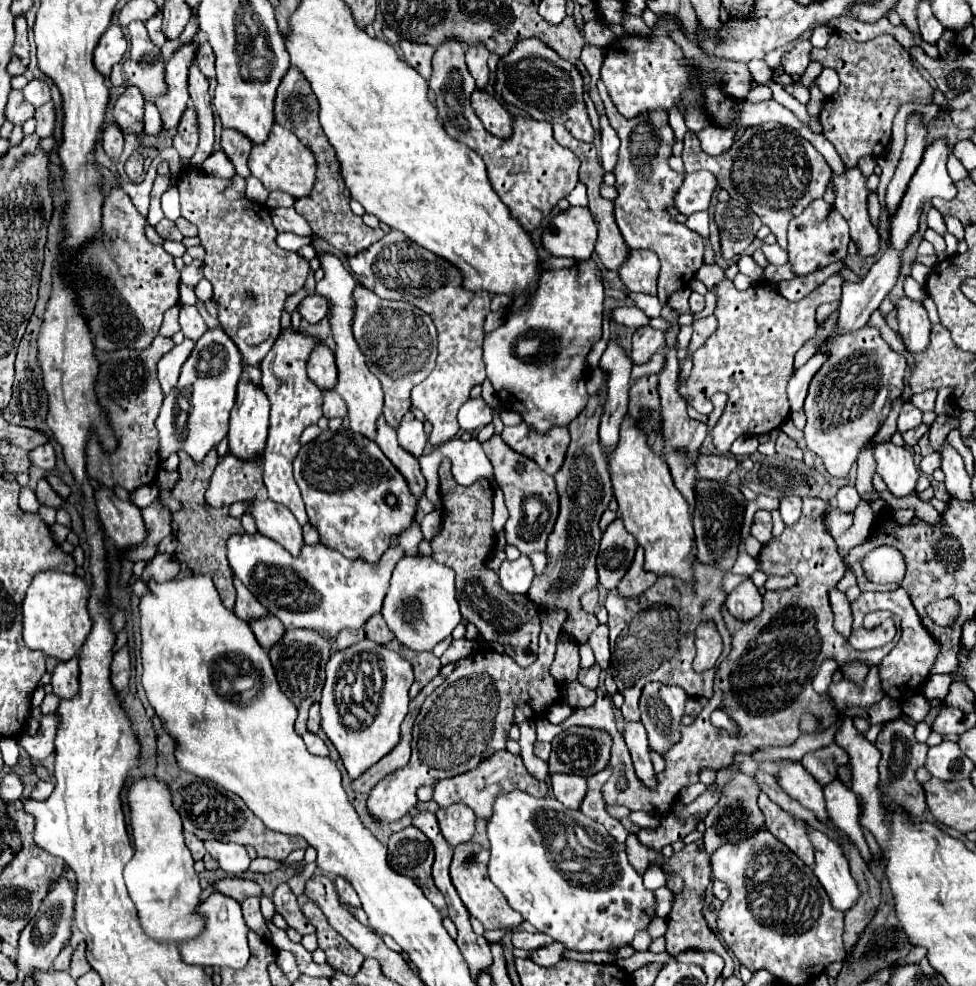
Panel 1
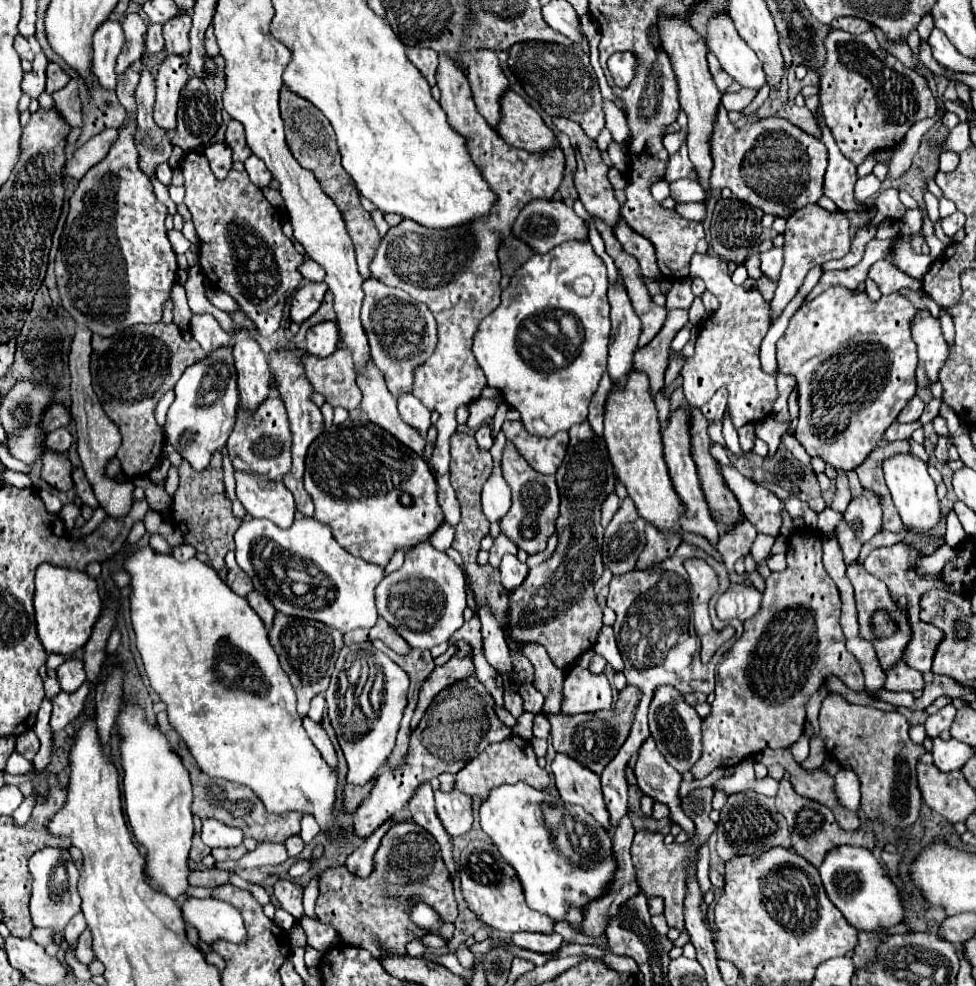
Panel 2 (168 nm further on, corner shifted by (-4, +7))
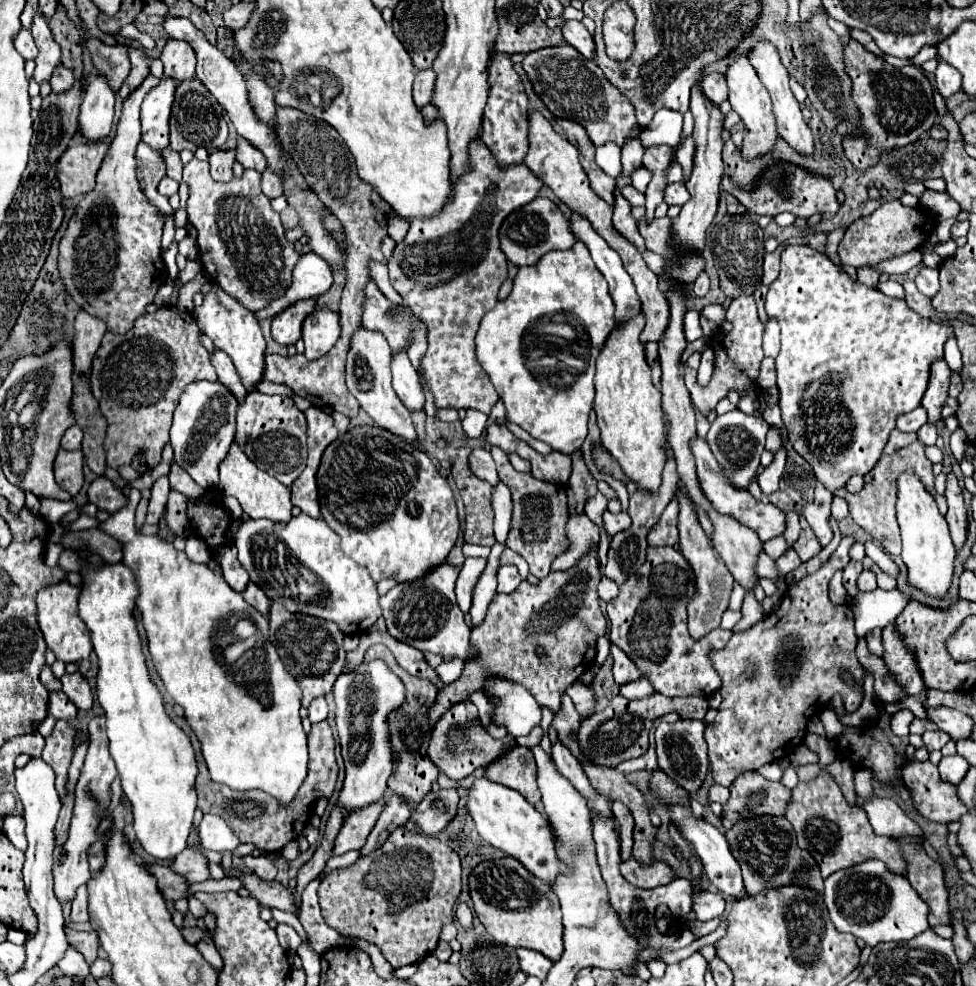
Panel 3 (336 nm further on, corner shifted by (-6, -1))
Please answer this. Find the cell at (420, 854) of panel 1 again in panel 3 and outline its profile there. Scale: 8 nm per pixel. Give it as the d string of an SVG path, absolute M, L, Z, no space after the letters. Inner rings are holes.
M399 827L375 853L357 859L351 867L331 871L319 885L319 905L331 929L375 943L399 969L433 953L441 927L455 919L459 893L459 855L435 837Z

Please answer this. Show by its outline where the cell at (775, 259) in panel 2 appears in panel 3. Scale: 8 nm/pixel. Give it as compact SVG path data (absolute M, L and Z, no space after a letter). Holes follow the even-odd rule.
M791 245L781 251L781 271L769 285L765 311L781 325L781 351L775 367L781 391L779 407L789 441L813 467L815 477L833 493L845 487L853 475L869 473L879 461L897 417L921 405L929 367L943 355L943 345L953 329L937 319L921 317L905 299L887 297L859 281L853 283L829 257L805 245Z

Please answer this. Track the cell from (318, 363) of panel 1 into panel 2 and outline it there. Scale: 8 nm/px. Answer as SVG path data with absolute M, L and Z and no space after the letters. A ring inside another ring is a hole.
M321 321L307 331L307 353L317 357L329 357L337 347L339 331L335 321Z

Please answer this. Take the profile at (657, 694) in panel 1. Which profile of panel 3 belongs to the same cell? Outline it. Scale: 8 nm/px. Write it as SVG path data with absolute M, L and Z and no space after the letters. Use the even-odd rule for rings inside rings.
M679 719L675 723L661 721L659 727L655 729L655 749L657 749L659 767L683 789L689 789L689 793L695 793L701 787L709 769L703 729L705 729L705 723L697 719Z

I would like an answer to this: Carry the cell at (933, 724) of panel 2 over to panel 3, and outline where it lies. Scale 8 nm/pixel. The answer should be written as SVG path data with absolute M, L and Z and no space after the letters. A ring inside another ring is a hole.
M925 731L921 737L923 737L923 743L925 743L927 751L941 749L941 747L951 739L951 737L949 737L947 733L943 733L943 731Z

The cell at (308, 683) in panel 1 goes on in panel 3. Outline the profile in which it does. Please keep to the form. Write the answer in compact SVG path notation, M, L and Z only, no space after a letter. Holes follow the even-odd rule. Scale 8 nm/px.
M273 603L269 613L271 625L271 641L283 659L289 673L293 673L295 681L303 691L301 705L309 707L313 699L325 697L331 693L331 687L337 675L345 665L345 649L343 649L343 633L331 621L319 621L317 617L309 617L303 613L289 613L283 605Z

